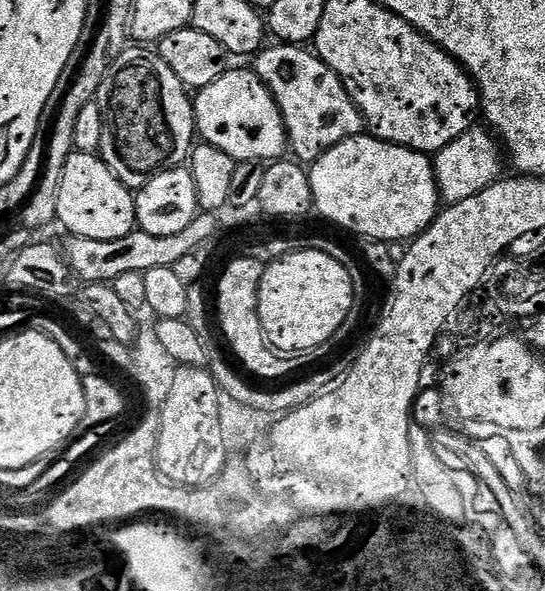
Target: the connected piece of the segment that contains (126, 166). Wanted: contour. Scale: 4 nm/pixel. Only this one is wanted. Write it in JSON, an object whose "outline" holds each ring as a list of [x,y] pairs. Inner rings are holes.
{"outline":[[[148,46],[125,48],[102,82],[98,103],[102,110],[102,142],[98,155],[127,188],[145,188],[158,174],[181,167],[189,159],[198,136],[194,100],[178,74],[166,66],[159,51]]]}

